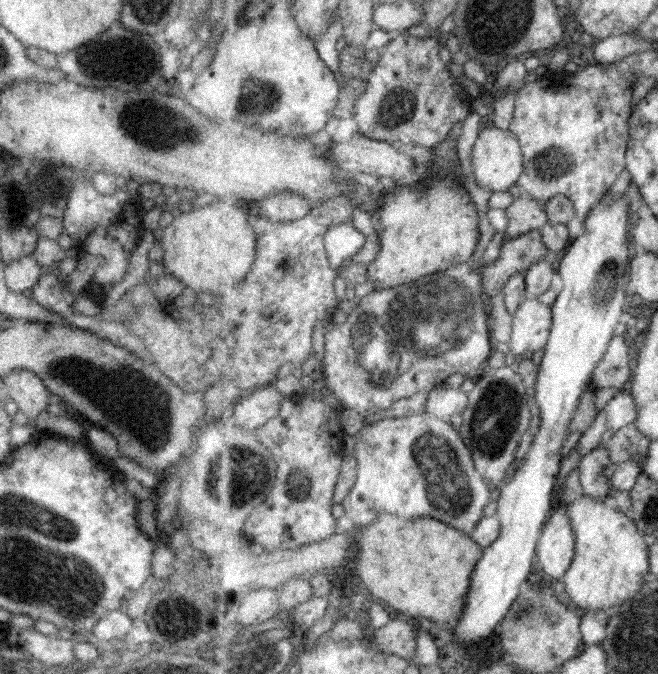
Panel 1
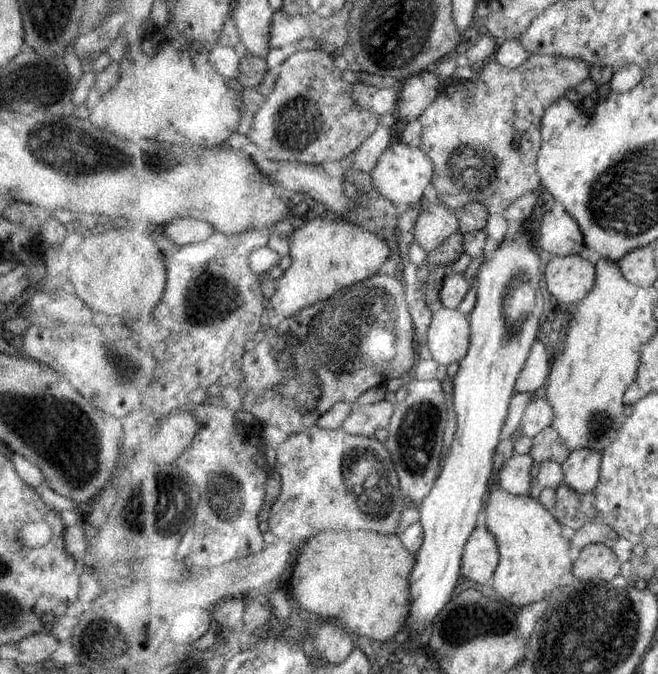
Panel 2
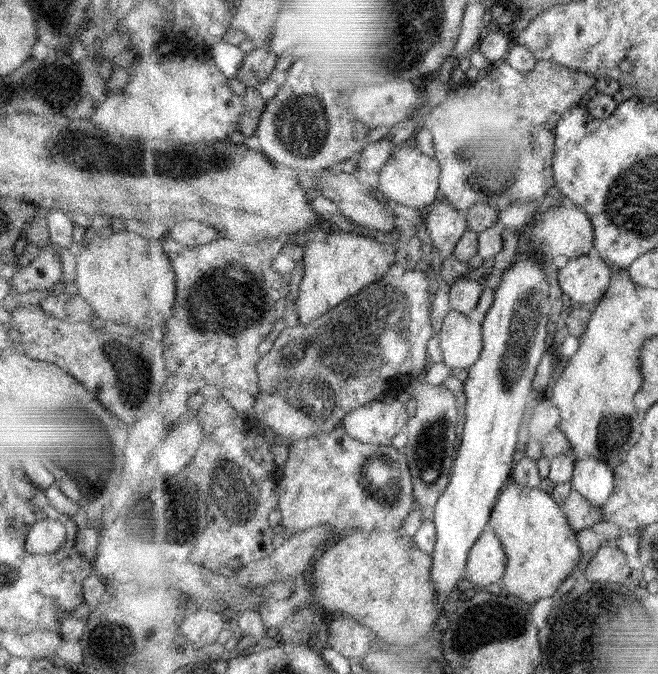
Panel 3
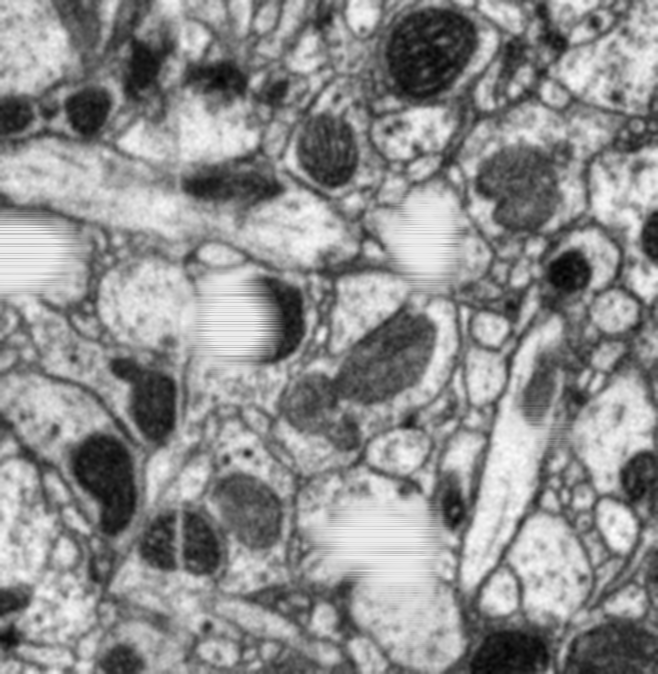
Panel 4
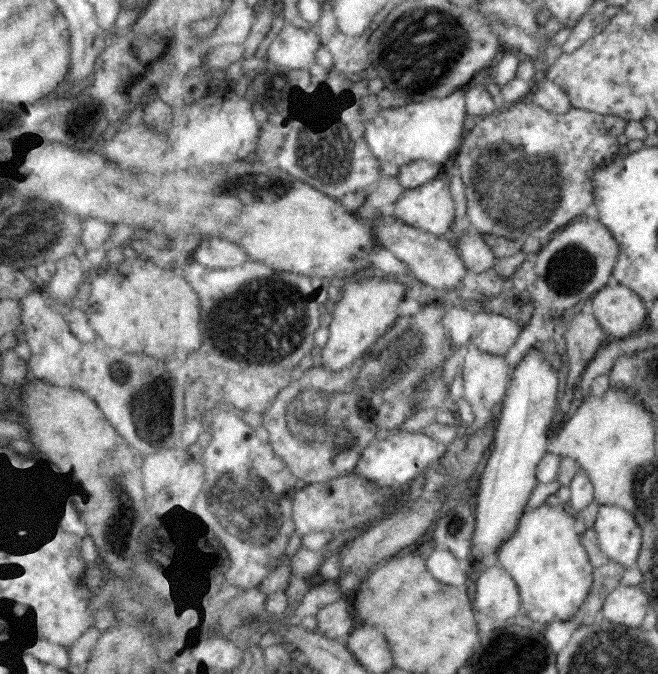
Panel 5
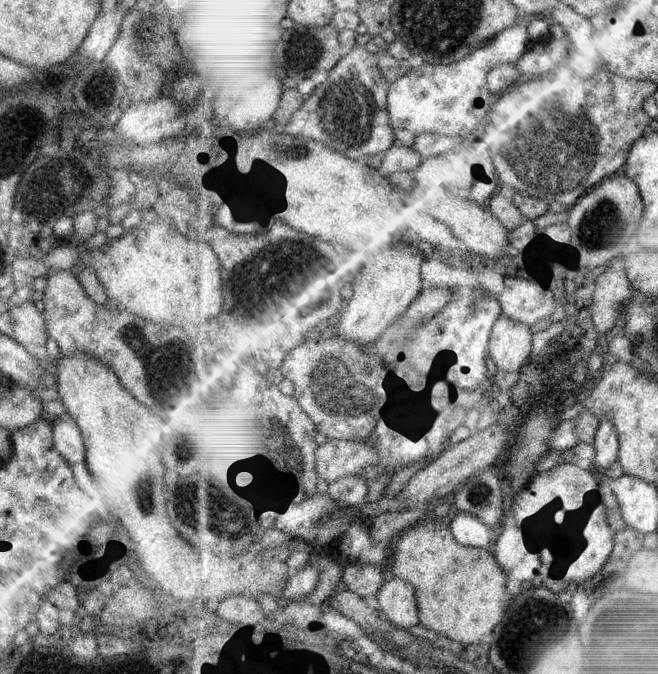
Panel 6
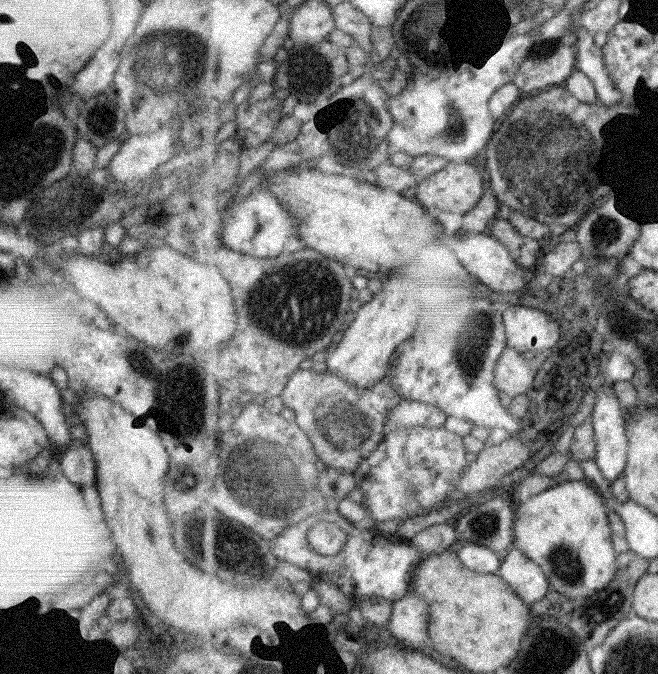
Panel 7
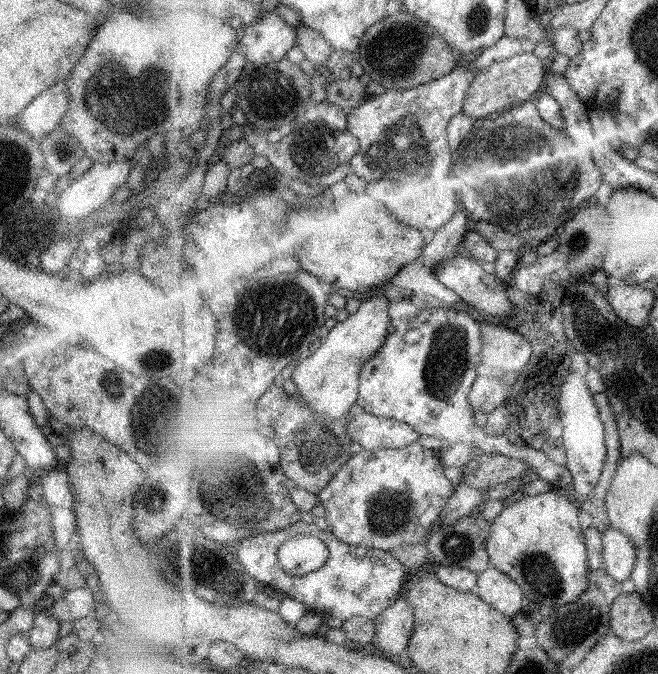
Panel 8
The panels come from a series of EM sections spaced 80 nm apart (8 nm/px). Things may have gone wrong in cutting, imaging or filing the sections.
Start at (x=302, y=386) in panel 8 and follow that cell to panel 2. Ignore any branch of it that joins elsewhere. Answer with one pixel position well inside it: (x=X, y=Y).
(x=328, y=255)

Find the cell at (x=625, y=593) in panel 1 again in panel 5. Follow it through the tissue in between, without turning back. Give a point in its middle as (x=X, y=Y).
(x=547, y=559)

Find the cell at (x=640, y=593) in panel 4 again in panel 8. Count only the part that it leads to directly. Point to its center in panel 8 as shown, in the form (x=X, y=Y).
(x=633, y=619)

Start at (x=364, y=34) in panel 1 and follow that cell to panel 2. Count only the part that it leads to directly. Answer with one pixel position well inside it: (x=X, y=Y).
(x=253, y=14)

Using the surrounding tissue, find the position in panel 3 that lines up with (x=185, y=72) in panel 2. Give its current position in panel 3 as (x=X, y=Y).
(x=196, y=73)

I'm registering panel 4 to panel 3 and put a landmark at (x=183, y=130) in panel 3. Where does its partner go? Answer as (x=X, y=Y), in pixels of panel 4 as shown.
(x=213, y=152)

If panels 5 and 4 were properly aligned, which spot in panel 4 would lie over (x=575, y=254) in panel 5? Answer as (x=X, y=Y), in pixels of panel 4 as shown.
(x=575, y=254)

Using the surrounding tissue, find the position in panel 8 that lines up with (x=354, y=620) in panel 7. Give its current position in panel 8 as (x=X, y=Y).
(x=331, y=636)

